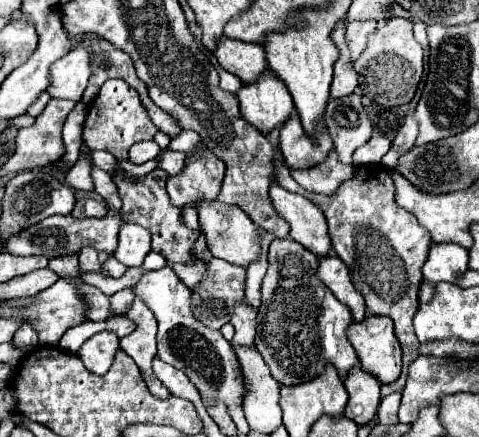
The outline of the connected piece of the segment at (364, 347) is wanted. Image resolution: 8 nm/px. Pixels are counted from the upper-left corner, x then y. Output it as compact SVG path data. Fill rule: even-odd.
M366 315L362 323L350 323L346 335L358 353L362 369L370 371L380 383L392 383L398 379L402 351L392 331L390 317Z

